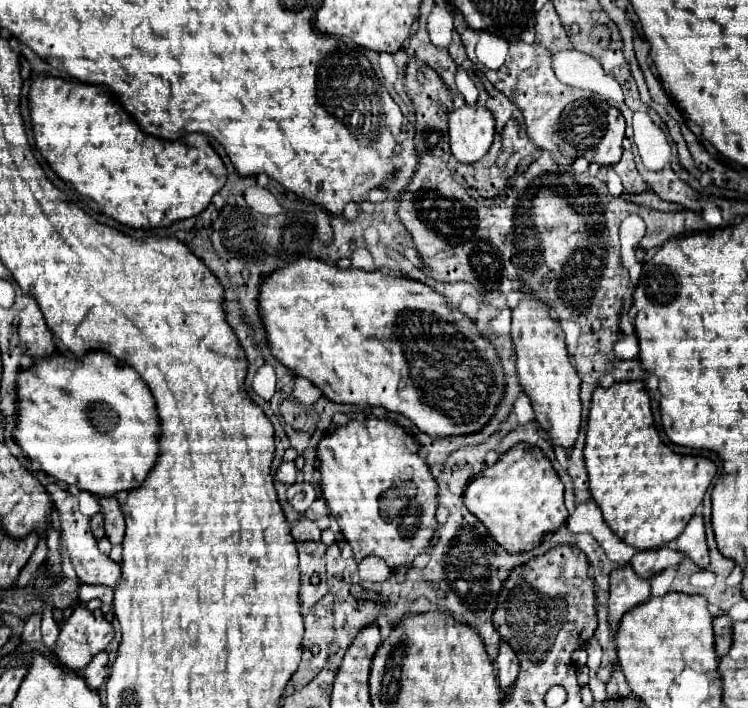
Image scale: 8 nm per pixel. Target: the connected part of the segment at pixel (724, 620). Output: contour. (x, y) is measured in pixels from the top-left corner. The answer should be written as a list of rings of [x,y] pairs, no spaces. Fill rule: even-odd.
[[[727,614],[723,616],[715,616],[713,618],[713,632],[715,632],[715,652],[721,658],[723,654],[727,654],[729,646],[731,646],[731,618]]]

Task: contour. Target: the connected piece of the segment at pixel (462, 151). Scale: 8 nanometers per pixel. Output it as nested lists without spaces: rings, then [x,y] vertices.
[[[467,106],[451,110],[449,114],[449,144],[453,156],[463,164],[473,164],[481,160],[495,134],[495,120],[491,112],[483,106]]]

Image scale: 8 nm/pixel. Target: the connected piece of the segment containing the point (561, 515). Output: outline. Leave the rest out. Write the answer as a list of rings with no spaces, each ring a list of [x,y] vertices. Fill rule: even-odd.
[[[519,444],[503,454],[499,454],[497,462],[487,466],[477,478],[473,478],[467,484],[465,490],[465,506],[471,514],[475,514],[489,530],[489,534],[495,538],[497,544],[503,544],[503,548],[507,552],[523,552],[523,550],[533,550],[539,544],[539,538],[543,538],[543,534],[557,530],[565,520],[567,520],[567,508],[563,502],[563,494],[565,494],[565,486],[557,474],[557,470],[553,468],[551,460],[543,454],[543,450],[537,448],[521,448],[525,444]]]

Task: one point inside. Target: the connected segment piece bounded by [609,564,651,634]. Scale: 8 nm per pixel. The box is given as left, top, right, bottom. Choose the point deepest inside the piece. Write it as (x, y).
(627, 589)

